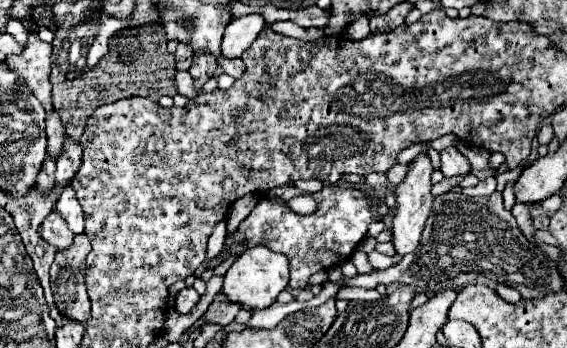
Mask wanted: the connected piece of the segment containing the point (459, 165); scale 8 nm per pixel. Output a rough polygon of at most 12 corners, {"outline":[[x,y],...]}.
{"outline":[[449,146],[441,152],[441,172],[465,176],[471,172],[469,160]]}

